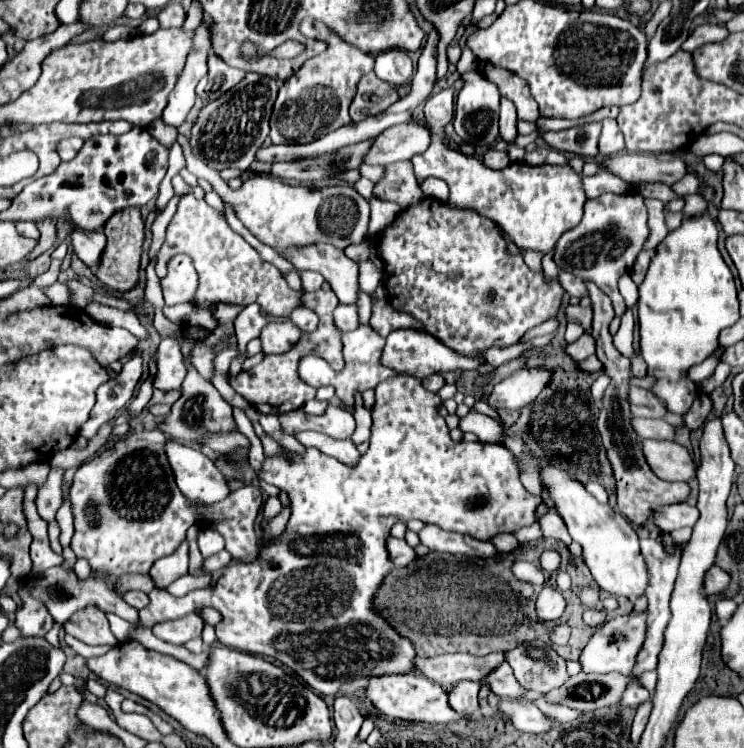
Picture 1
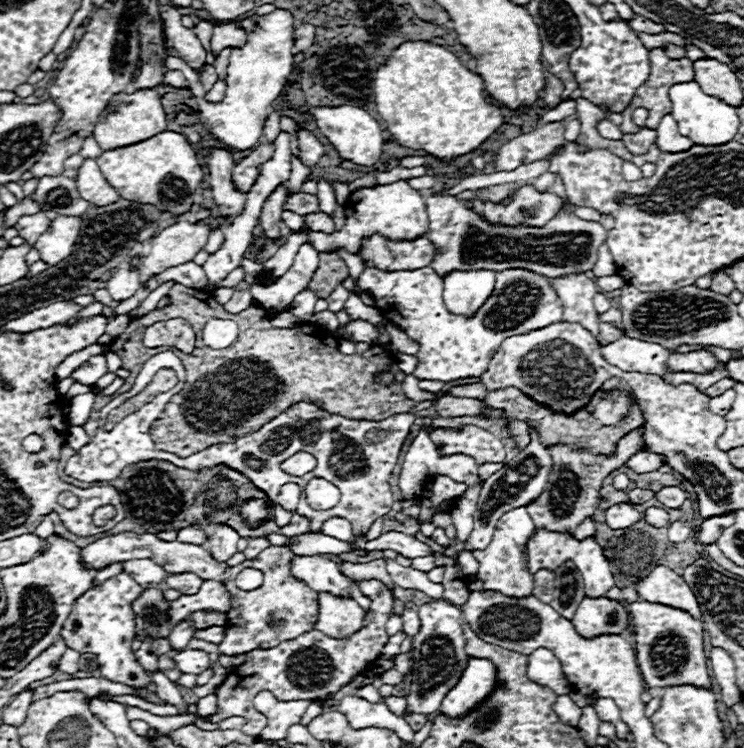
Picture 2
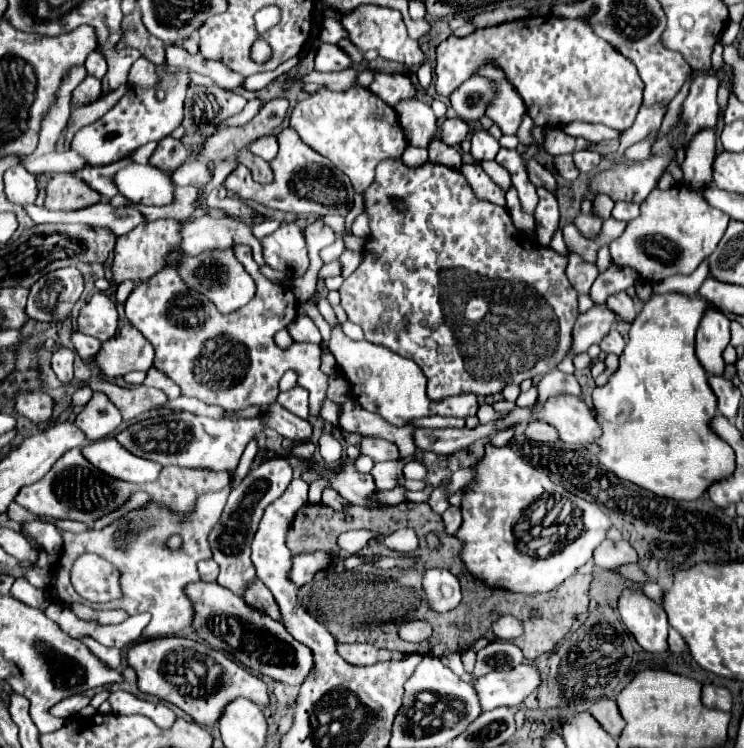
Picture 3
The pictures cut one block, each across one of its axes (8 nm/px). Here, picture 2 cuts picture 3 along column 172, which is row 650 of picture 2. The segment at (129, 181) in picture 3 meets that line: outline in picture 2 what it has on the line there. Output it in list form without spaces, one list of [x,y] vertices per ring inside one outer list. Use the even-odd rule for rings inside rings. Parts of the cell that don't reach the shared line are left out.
[[[182,650],[182,652],[170,652],[168,654],[180,672],[184,674],[200,674],[204,672],[210,664],[208,664],[208,654],[202,650]]]

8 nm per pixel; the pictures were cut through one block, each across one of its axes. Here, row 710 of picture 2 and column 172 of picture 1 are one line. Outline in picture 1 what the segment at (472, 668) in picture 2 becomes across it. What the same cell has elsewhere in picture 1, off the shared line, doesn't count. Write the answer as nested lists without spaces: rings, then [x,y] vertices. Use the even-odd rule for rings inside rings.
[[[168,440],[166,456],[174,470],[176,484],[188,500],[214,504],[230,494],[228,480],[200,450]]]

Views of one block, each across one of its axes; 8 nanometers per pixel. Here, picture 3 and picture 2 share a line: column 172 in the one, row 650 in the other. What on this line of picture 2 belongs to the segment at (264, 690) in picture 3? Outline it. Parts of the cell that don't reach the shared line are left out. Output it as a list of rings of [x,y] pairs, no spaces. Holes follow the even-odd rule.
[[[630,602],[628,612],[636,634],[636,658],[646,682],[646,688],[668,688],[668,686],[696,686],[710,690],[710,674],[706,668],[704,654],[704,624],[694,620],[682,610],[668,608],[652,602]],[[672,632],[672,634],[664,634]]]

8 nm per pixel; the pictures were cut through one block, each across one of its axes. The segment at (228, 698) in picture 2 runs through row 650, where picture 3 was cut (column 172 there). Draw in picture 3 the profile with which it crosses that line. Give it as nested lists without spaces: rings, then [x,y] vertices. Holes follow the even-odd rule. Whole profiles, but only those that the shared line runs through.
[[[232,244],[232,250],[236,260],[256,282],[256,296],[234,314],[220,314],[208,298],[200,298],[188,290],[180,278],[184,252],[172,252],[168,266],[164,266],[160,274],[154,274],[132,290],[124,304],[126,318],[154,346],[154,366],[166,372],[180,386],[184,396],[194,396],[226,410],[268,406],[268,402],[274,402],[278,396],[280,376],[294,368],[298,372],[298,384],[310,390],[310,416],[318,416],[328,386],[328,376],[320,370],[320,346],[294,344],[288,350],[280,350],[274,344],[275,329],[286,328],[298,314],[296,296],[290,288],[272,284],[260,274],[250,246]]]

